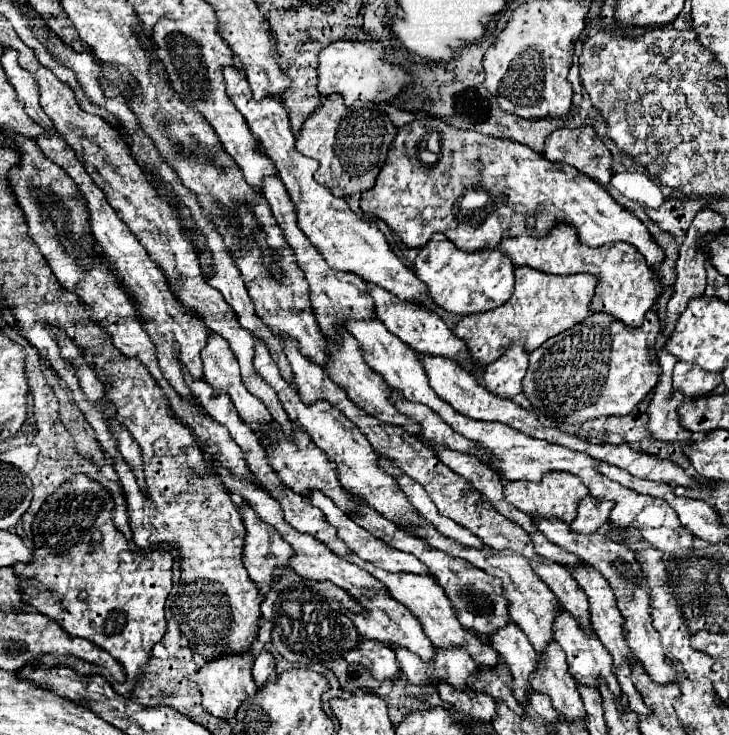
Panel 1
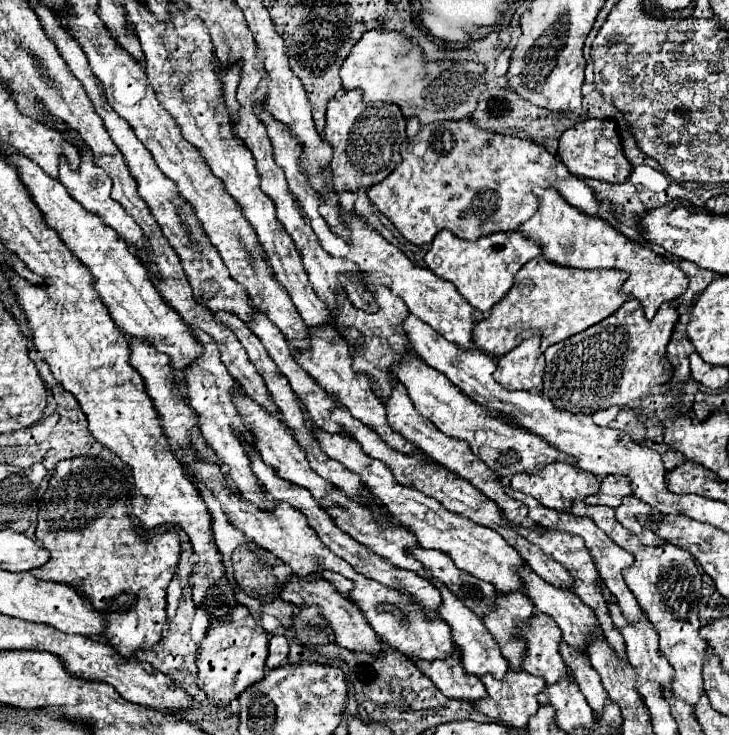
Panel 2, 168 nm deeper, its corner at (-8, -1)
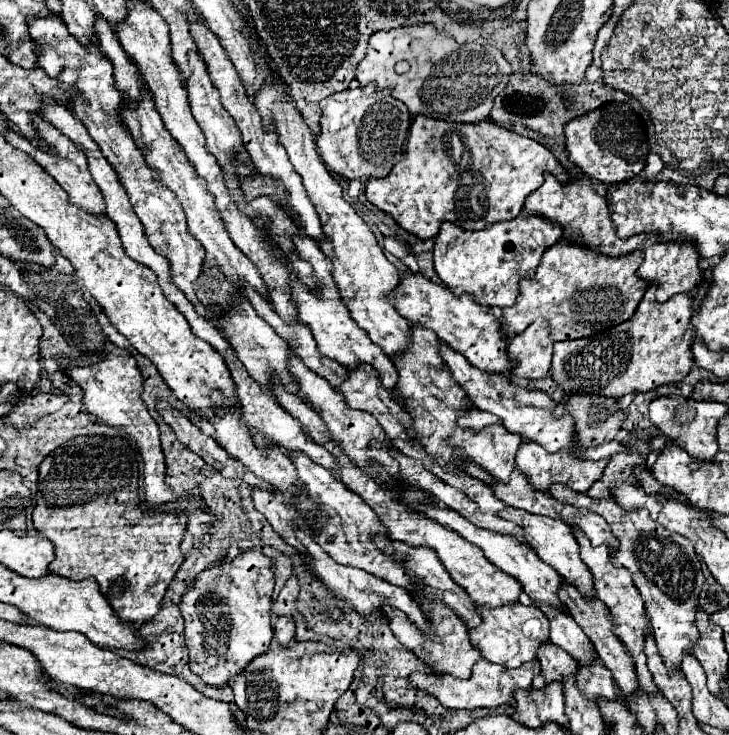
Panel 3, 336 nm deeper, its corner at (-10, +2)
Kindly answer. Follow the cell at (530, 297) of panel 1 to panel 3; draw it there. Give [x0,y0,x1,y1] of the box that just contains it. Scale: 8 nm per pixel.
[502,240,648,340]

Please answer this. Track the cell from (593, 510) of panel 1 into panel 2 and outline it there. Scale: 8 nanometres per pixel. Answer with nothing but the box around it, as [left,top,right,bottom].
[584,475,632,509]

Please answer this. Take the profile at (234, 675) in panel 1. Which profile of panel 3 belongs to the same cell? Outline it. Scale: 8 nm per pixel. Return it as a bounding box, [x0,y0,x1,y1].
[182,552,274,686]

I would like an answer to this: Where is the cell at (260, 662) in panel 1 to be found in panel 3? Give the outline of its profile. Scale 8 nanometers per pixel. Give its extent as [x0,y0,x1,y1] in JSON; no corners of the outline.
[274,618,294,646]

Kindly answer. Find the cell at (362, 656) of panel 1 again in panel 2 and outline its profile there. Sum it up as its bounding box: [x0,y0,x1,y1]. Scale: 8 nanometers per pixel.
[280,577,382,653]

